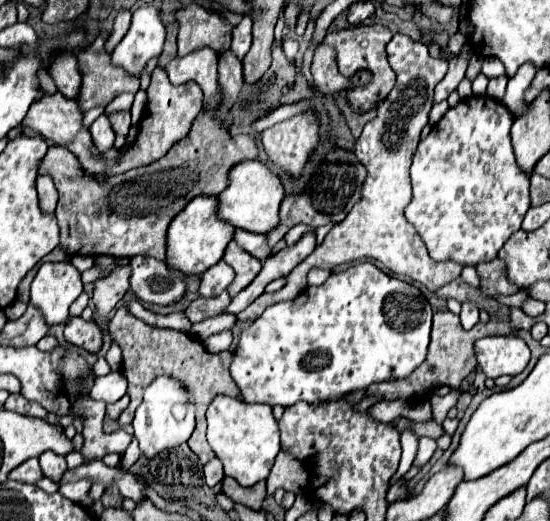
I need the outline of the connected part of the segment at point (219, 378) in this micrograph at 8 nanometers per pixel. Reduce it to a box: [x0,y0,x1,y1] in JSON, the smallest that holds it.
[110,304,240,464]

